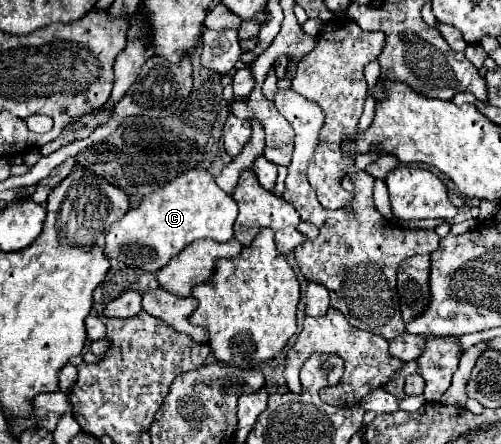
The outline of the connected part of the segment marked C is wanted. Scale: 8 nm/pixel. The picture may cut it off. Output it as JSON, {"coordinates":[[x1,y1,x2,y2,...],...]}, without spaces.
{"coordinates":[[188,170,176,176,172,182,156,188,136,208,130,208,124,218,114,222,106,234,106,256,120,260,130,268,144,268,146,272,158,272,180,250,200,238,212,238,216,242,232,240,232,226,238,216,236,202,218,188,214,176,208,170]]}

